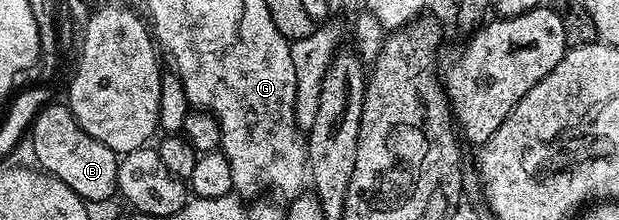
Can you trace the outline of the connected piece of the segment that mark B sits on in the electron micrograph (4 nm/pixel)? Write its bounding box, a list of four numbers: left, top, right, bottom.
[28,102,119,204]

